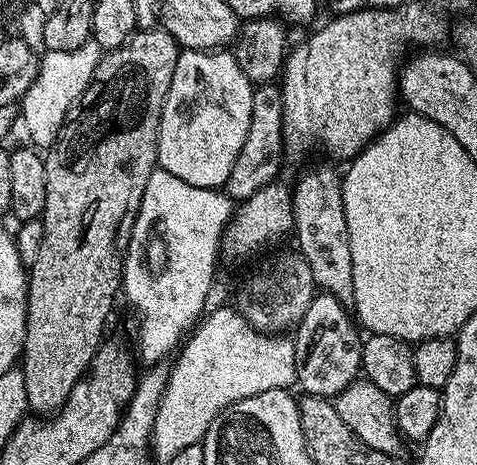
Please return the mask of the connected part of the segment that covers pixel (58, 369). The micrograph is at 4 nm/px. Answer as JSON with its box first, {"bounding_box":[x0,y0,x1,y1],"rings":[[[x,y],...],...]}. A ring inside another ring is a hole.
{"bounding_box":[19,29,179,413],"rings":[[[137,29],[129,36],[135,59],[145,69],[151,69],[153,91],[149,95],[149,115],[141,127],[129,135],[109,139],[95,153],[89,169],[77,179],[75,189],[57,191],[57,205],[41,210],[43,227],[42,243],[37,255],[27,267],[27,309],[25,310],[25,349],[19,360],[19,370],[25,374],[28,410],[33,413],[53,413],[65,403],[71,389],[89,369],[93,355],[106,334],[105,322],[113,307],[113,298],[118,298],[121,281],[121,265],[125,244],[133,228],[133,217],[137,214],[147,177],[155,170],[157,158],[157,120],[161,118],[161,106],[179,54],[177,43],[164,29]]]}

